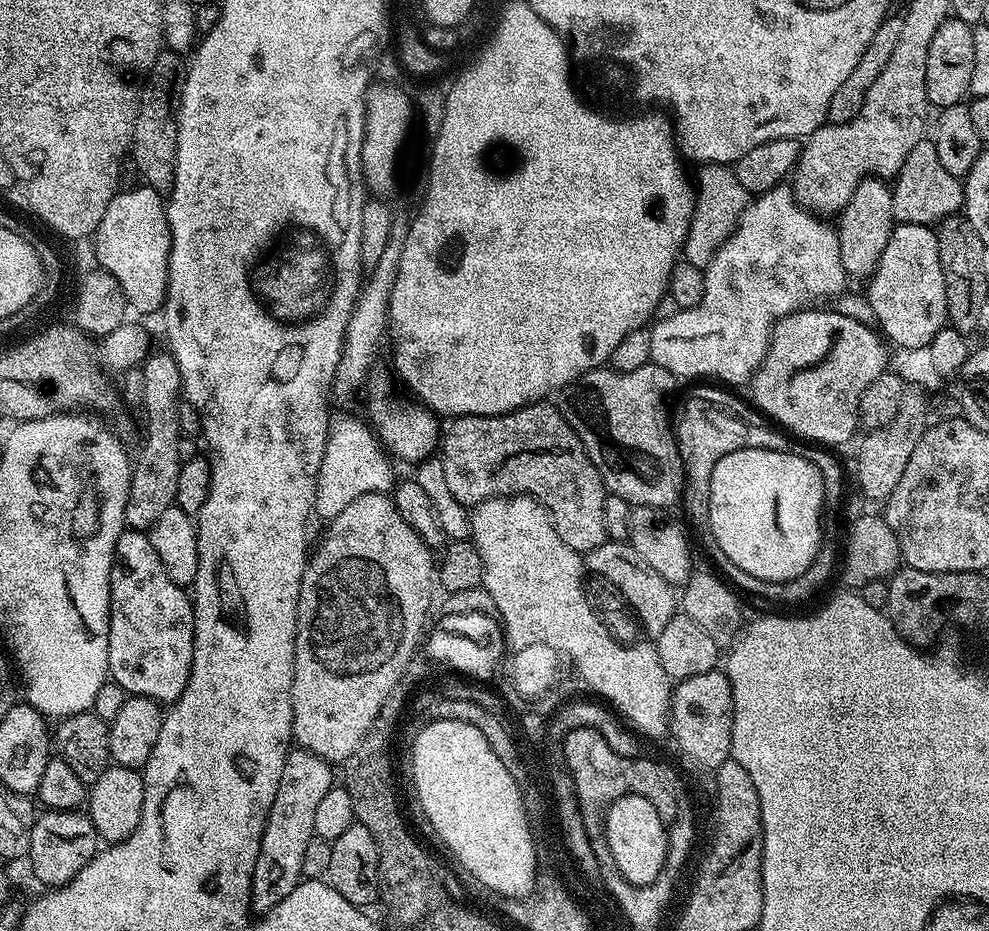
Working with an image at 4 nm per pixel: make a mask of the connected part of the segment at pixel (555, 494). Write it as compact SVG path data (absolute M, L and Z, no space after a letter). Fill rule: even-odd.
M548 403L528 404L504 416L455 417L443 433L438 459L458 502L475 506L492 496L532 496L552 515L558 538L572 552L586 554L608 540L602 522L604 480L559 407Z

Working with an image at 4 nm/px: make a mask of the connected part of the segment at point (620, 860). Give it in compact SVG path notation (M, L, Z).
M623 796L608 806L608 811L604 818L604 837L606 842L610 842L610 854L614 857L618 870L632 884L652 884L658 878L663 864L667 860L668 834L669 829L664 822L661 809L655 808L646 798L641 796Z

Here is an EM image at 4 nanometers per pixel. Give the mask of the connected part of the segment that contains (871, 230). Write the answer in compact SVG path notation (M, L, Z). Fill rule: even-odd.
M869 178L858 182L854 194L850 194L850 202L838 214L837 232L842 250L843 266L853 281L867 281L874 274L878 262L882 258L882 250L886 250L886 242L890 242L890 234L897 223L894 218L894 198L889 181L884 178Z

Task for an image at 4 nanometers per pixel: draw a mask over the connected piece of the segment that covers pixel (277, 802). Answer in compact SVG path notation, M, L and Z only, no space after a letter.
M293 747L282 766L282 782L278 782L278 794L274 794L274 806L266 818L262 842L258 850L258 862L254 862L252 875L252 906L256 914L269 912L290 890L302 882L302 853L306 842L314 834L314 814L322 798L334 786L333 765L306 748Z

